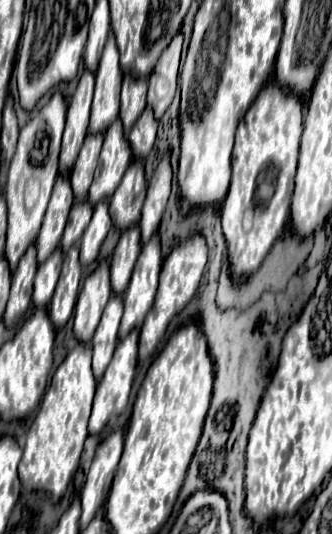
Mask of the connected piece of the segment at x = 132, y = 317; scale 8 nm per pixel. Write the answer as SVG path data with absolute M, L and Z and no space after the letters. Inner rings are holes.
M155 234L141 250L139 260L135 264L129 288L123 296L125 300L125 314L121 320L119 328L119 340L127 336L131 330L137 330L143 326L143 320L153 306L153 298L157 292L157 280L161 272L161 246L159 246L159 236Z

